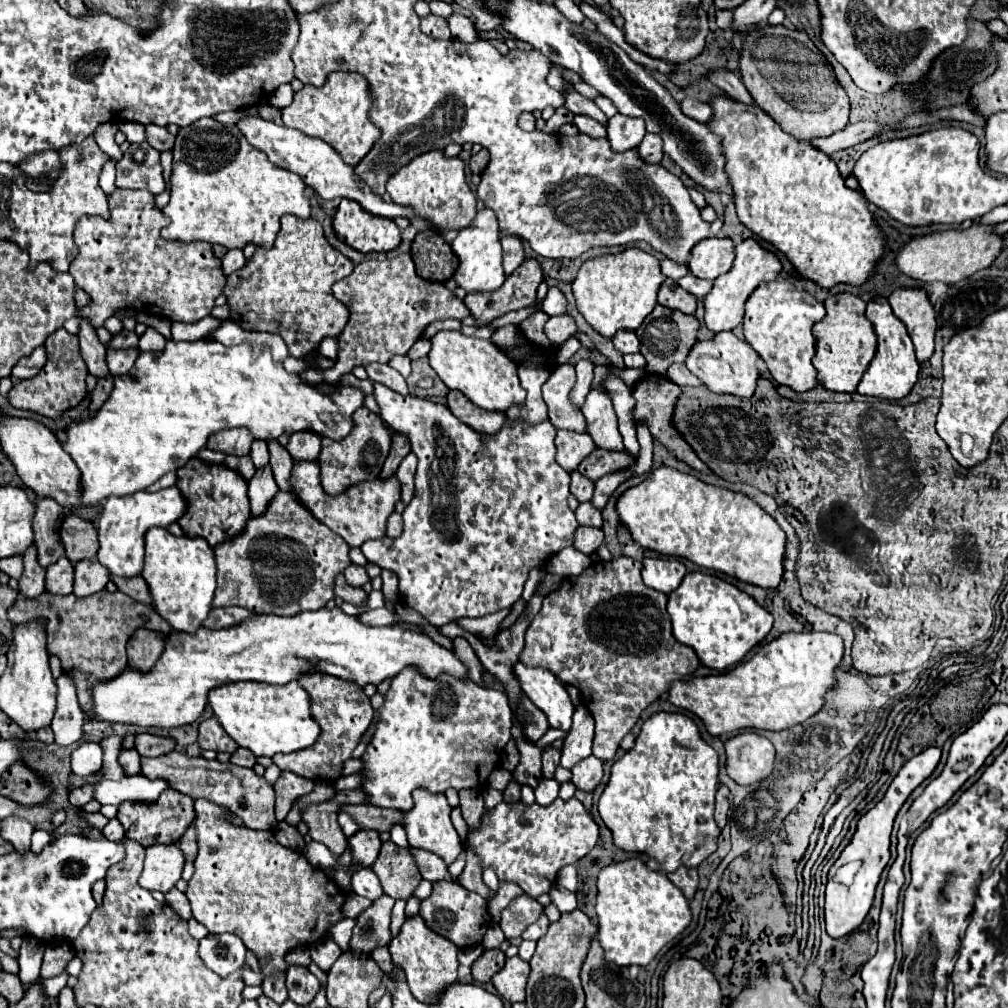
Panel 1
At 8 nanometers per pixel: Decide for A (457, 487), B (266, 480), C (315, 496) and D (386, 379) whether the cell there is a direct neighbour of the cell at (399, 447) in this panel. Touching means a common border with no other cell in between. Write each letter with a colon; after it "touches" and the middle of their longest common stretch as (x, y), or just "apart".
A: touches (406, 438)
B: apart
C: touches (387, 477)
D: apart

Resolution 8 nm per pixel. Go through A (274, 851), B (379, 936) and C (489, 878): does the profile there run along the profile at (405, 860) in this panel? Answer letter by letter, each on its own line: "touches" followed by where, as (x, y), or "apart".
A: apart
B: touches (390, 896)
C: apart

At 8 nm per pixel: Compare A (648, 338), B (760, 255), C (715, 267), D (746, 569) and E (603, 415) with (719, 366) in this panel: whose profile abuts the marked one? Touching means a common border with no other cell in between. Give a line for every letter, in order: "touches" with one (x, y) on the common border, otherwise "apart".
A: touches (689, 350)
B: touches (723, 330)
C: apart
D: apart
E: apart

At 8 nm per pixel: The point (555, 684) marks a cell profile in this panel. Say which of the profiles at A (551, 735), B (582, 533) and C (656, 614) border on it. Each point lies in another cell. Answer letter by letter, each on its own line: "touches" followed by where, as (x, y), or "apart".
A: touches (559, 729)
B: apart
C: touches (543, 668)

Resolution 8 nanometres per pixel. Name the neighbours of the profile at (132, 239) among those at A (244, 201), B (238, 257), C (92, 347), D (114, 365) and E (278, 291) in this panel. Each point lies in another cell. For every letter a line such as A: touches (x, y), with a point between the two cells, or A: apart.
A: touches (177, 239)
B: touches (222, 267)
C: touches (87, 318)
D: apart
E: touches (225, 284)

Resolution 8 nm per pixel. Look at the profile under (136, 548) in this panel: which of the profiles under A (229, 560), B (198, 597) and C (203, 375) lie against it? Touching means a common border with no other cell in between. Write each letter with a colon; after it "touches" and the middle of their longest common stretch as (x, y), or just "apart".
A: apart
B: touches (144, 544)
C: touches (120, 495)

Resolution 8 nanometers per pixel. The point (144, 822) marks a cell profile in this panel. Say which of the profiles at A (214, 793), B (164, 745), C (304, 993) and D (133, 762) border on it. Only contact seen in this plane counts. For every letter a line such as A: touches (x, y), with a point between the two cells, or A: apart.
A: touches (183, 793)
B: apart
C: apart
D: apart

